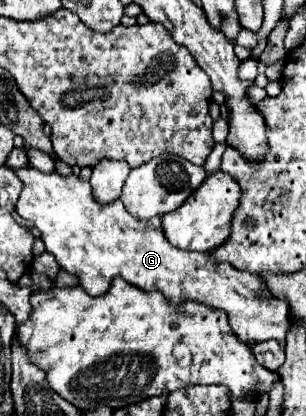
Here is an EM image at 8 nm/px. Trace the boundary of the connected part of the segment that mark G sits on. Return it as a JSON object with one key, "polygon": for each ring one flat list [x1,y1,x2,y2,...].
{"polygon":[[22,166,16,170,16,176,22,180,16,212,24,220,34,222,42,232,46,250,56,258,62,270,78,278,80,286,90,296,104,294,112,278,122,276,142,290,164,292,174,304,194,300,222,308,228,314,228,324,244,342,280,340,280,344,286,344,290,326,288,304,280,298,258,298,258,290,266,284,256,274,240,272,226,262,214,262,208,252,180,252,180,248,166,240,162,218,138,220,126,212,120,200,98,204,92,196,90,182,74,174,44,174,32,166]]}

